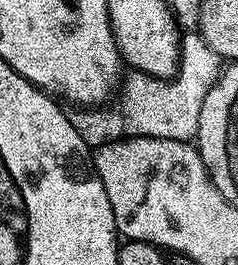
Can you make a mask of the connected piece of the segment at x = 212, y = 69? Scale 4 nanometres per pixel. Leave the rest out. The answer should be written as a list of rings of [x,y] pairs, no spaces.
[[[184,36],[181,41],[181,64],[174,77],[150,77],[148,73],[138,71],[130,72],[128,79],[126,76],[127,130],[123,130],[123,121],[119,117],[87,117],[81,121],[83,142],[88,147],[98,147],[109,141],[120,140],[124,133],[128,137],[194,142],[199,136],[201,103],[205,103],[205,95],[215,84],[220,72],[221,58],[213,51],[213,47],[209,47],[209,43],[202,36]]]

